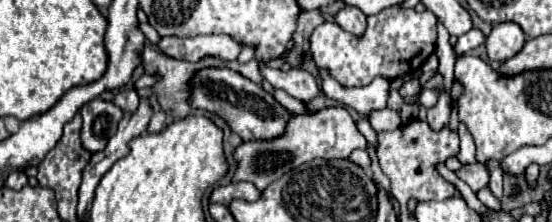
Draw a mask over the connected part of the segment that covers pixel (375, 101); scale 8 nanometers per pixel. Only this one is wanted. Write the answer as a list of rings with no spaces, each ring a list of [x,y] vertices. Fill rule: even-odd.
[[[319,73],[319,77],[321,77],[321,83],[323,83],[323,93],[329,99],[339,101],[341,105],[357,111],[363,117],[367,117],[373,111],[387,107],[389,83],[383,81],[381,77],[377,77],[371,85],[353,87],[353,89],[341,87],[329,73]]]

